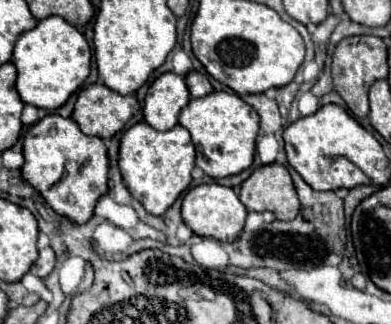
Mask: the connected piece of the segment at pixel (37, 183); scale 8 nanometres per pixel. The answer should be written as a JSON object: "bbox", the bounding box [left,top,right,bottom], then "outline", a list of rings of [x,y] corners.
{"bbox":[22,114,108,224],"outline":[[[48,114],[30,126],[24,134],[24,166],[22,178],[36,188],[46,204],[76,224],[86,224],[96,202],[108,190],[108,154],[96,136],[86,136],[72,118]]]}

